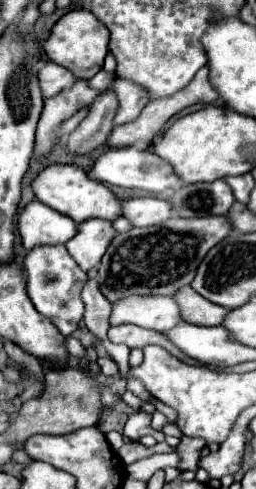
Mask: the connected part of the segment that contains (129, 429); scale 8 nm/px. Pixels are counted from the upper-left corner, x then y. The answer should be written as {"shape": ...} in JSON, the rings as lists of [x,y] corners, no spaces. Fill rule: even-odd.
{"shape":[[[137,410],[137,412],[133,412],[133,414],[129,416],[123,434],[125,434],[129,440],[139,440],[141,436],[147,436],[147,434],[155,436],[157,442],[163,442],[163,438],[165,438],[163,432],[155,432],[155,430],[151,428],[151,414],[147,414],[147,412],[143,412],[143,410]]]}

